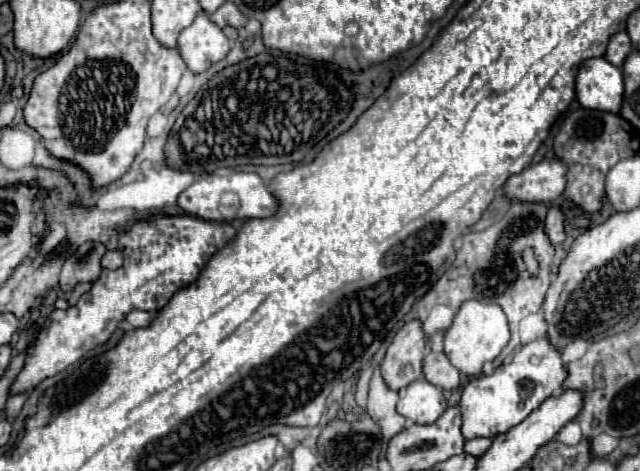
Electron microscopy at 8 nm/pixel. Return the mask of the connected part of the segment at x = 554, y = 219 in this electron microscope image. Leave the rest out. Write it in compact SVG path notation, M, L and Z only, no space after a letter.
M559 206L549 208L547 218L545 218L545 234L547 234L547 238L549 238L549 242L553 246L557 246L557 244L561 244L565 240L563 220L565 220L565 214L563 214L563 210Z

